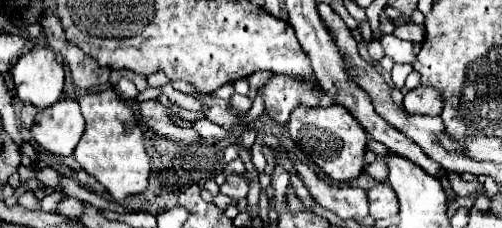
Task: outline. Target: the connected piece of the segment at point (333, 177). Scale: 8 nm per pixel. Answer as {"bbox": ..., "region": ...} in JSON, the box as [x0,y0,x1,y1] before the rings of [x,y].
{"bbox":[288,105,366,185],"region":[[[340,105],[332,107],[298,107],[290,115],[288,121],[288,133],[290,139],[296,143],[296,147],[318,165],[320,171],[334,183],[334,185],[346,185],[354,181],[362,169],[364,169],[364,153],[366,153],[366,131],[354,117]]]}

